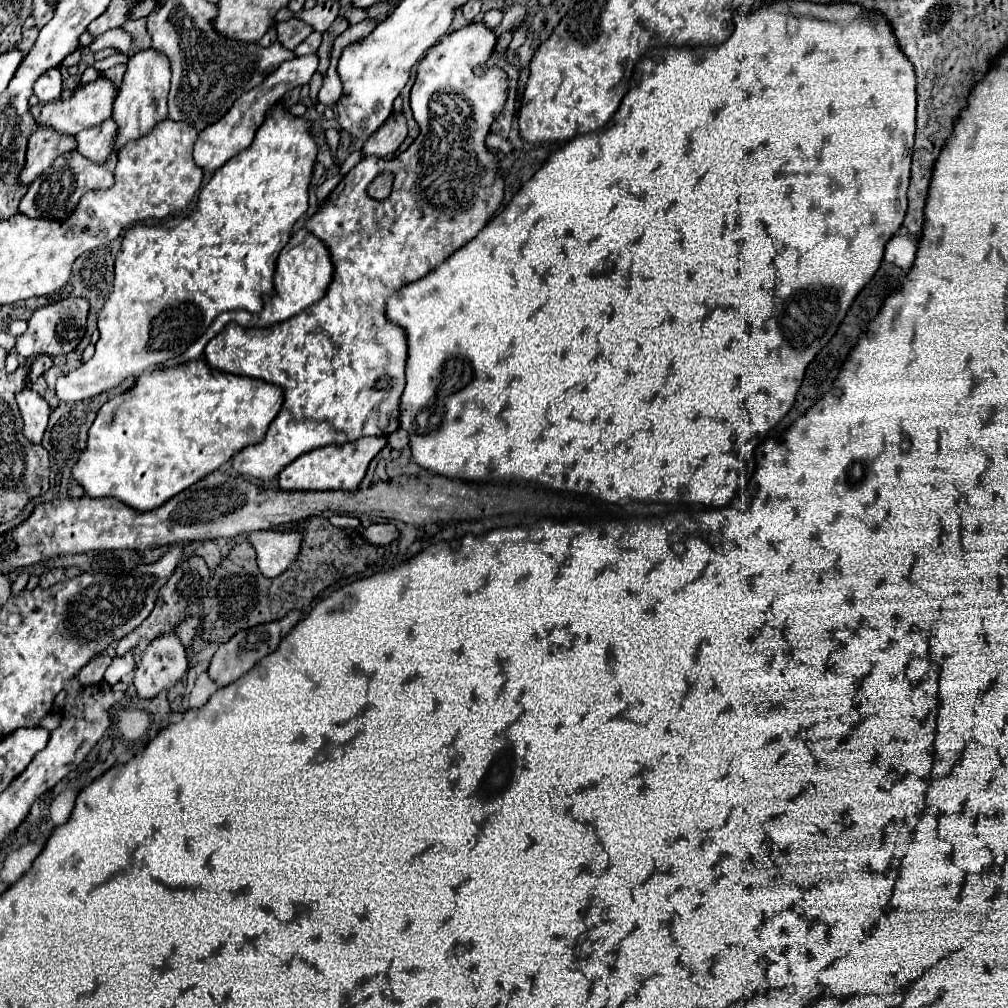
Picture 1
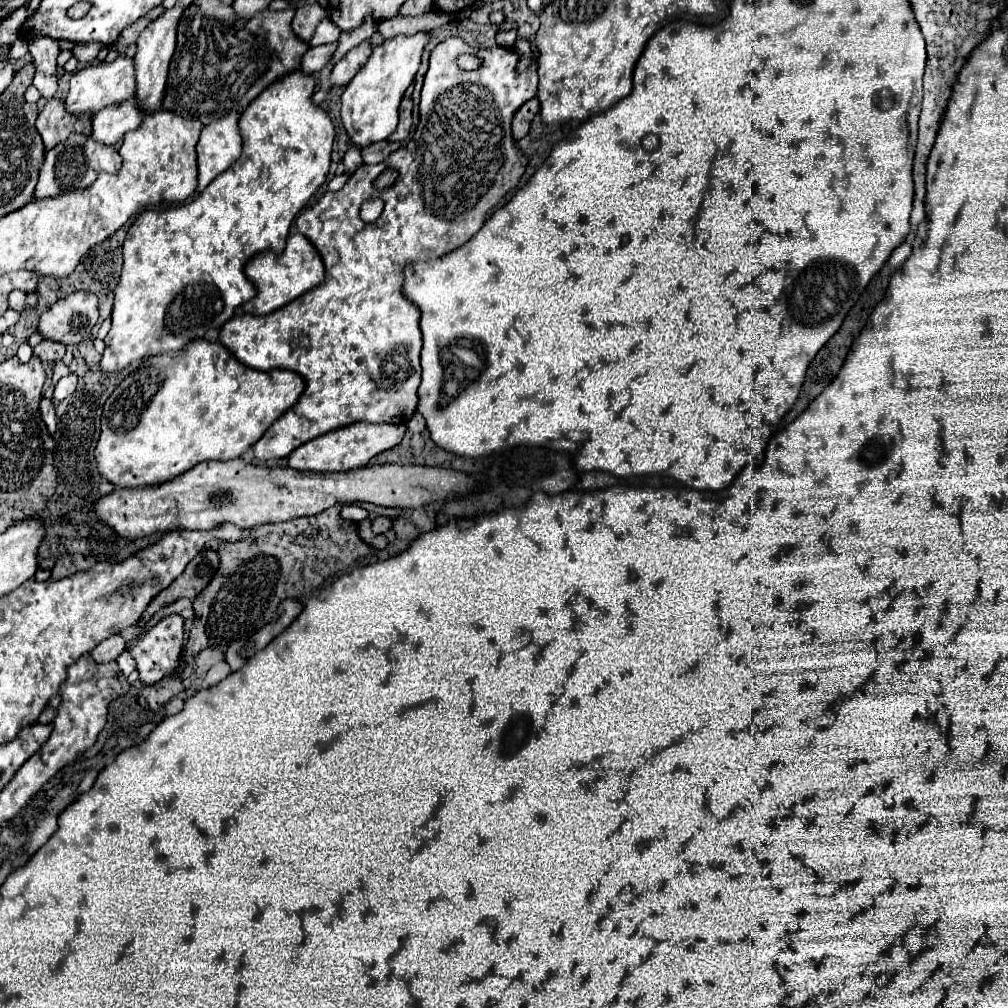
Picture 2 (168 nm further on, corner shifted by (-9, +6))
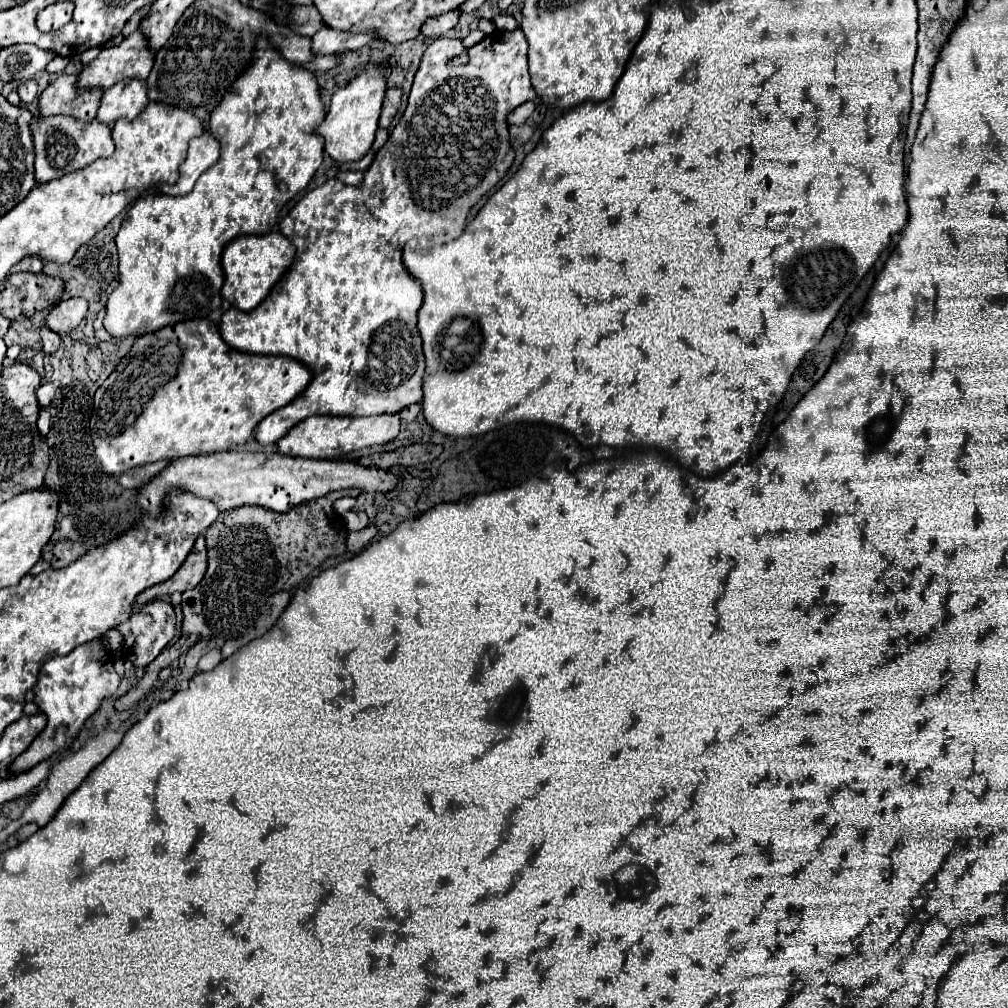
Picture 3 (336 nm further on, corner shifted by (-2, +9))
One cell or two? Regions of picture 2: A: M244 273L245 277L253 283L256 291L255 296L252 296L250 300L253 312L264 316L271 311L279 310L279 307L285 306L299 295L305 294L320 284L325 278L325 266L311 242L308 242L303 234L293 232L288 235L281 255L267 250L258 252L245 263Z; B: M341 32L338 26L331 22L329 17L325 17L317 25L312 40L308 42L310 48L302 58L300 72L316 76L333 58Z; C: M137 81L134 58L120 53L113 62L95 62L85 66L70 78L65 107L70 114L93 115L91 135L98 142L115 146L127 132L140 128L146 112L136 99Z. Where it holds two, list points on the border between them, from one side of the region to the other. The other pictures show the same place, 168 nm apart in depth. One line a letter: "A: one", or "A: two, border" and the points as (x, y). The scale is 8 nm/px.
A: one
B: two, border (337, 41), (330, 41), (310, 47)
C: two, border (135, 97), (129, 97), (125, 101), (107, 105), (93, 115)

